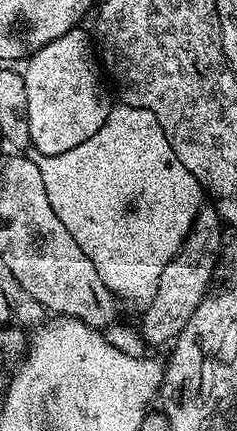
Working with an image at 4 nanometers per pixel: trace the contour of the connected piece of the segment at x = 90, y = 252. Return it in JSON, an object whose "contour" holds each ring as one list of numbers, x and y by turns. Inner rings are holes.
{"contour":[[114,104,108,112,108,120,104,120,104,128,100,128,96,136,88,136,84,144,76,144,76,148,68,148,68,152,56,156,38,154,36,161,52,212,56,212,64,228,72,232,72,240,80,244,84,256,96,264,100,280,104,280,115,298,123,303,131,302,137,308,147,306,152,296,156,296,160,272,178,255,195,216,204,206,203,186,180,164,180,156,172,152,172,144,168,144,160,120,144,108]]}

